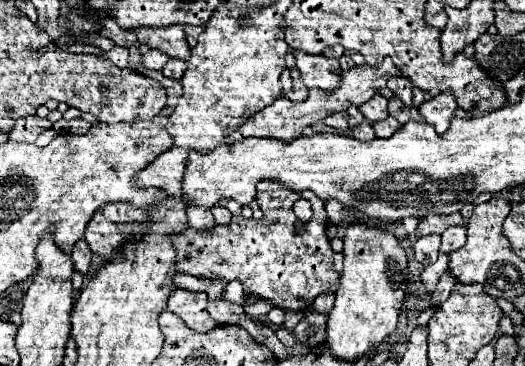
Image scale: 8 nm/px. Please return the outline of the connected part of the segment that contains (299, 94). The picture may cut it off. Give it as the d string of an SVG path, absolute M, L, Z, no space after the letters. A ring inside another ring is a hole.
M297 67L291 69L291 79L293 79L293 89L289 93L285 93L285 97L289 97L291 101L303 101L307 97L309 89L303 85L303 81L301 81L301 77L297 73Z

